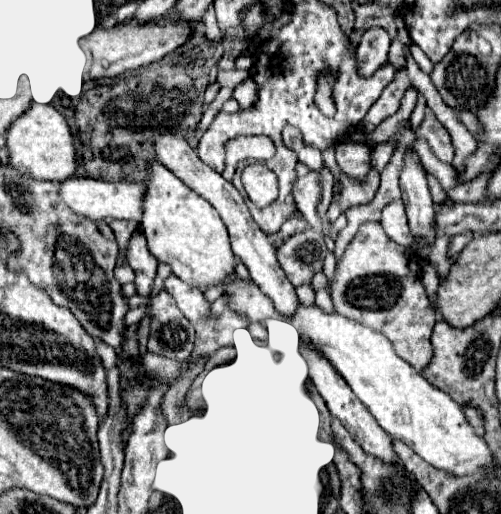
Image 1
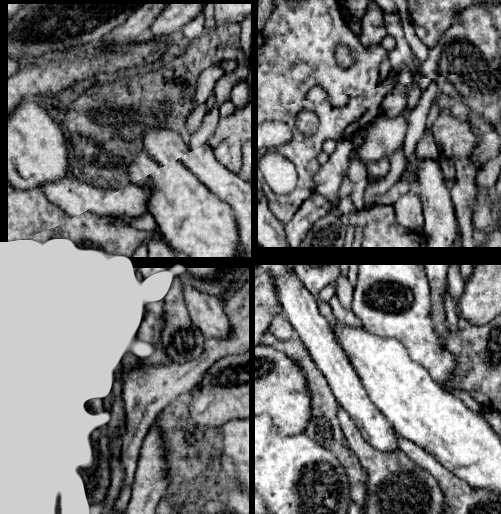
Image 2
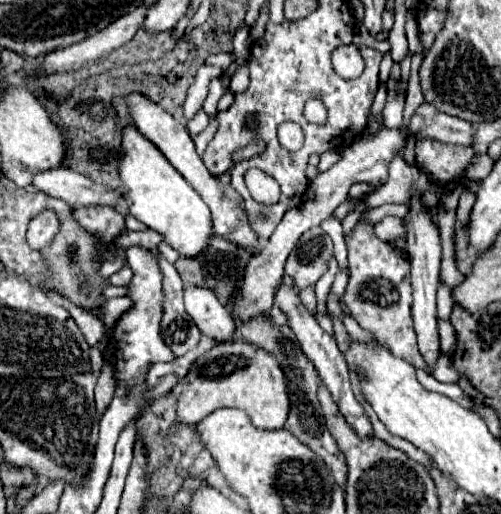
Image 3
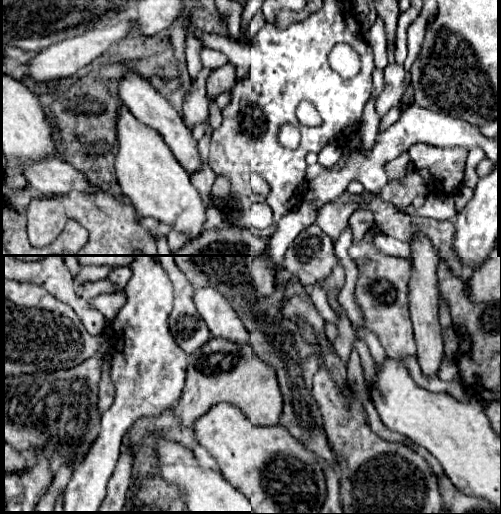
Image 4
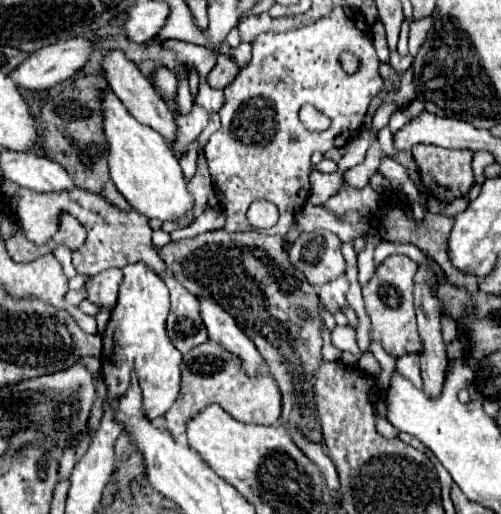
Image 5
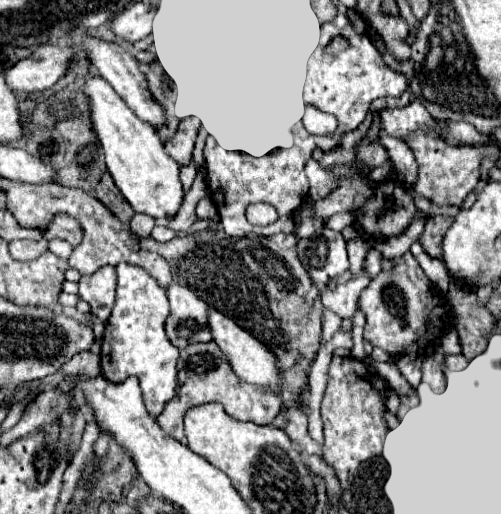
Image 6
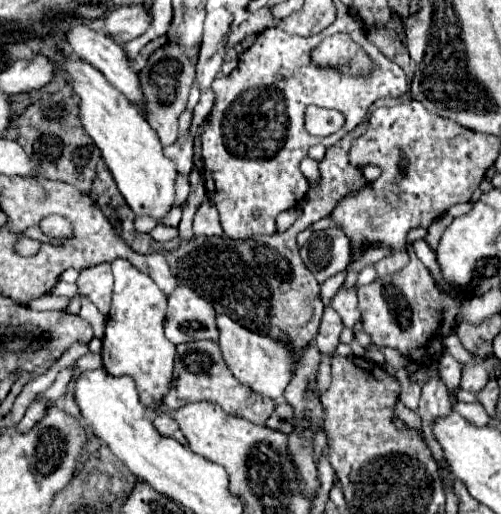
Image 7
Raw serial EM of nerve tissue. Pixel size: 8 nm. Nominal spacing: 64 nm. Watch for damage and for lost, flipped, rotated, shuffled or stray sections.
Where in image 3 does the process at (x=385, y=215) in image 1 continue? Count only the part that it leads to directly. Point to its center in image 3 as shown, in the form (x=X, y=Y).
(x=390, y=229)

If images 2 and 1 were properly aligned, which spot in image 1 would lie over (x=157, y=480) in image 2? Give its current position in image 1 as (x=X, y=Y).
(x=149, y=473)

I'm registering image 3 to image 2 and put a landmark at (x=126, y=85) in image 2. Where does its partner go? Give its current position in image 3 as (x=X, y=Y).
(x=128, y=79)

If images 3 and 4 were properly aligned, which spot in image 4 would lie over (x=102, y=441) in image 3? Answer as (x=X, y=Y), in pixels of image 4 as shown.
(x=106, y=437)

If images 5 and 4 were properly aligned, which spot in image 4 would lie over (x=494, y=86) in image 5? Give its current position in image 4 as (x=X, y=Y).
(x=490, y=85)

